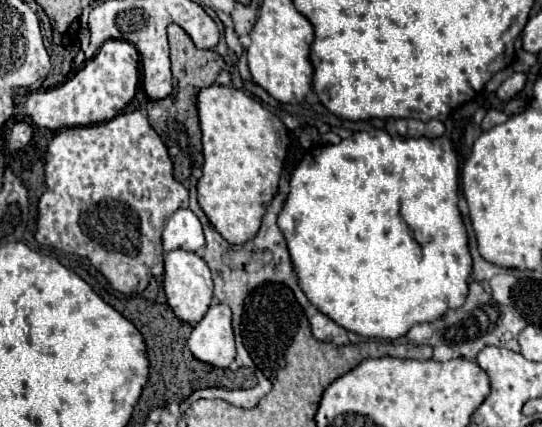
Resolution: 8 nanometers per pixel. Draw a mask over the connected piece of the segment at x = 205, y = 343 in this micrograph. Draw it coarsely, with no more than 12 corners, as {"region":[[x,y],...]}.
{"region":[[213,302],[189,350],[227,368],[235,360],[231,308]]}

